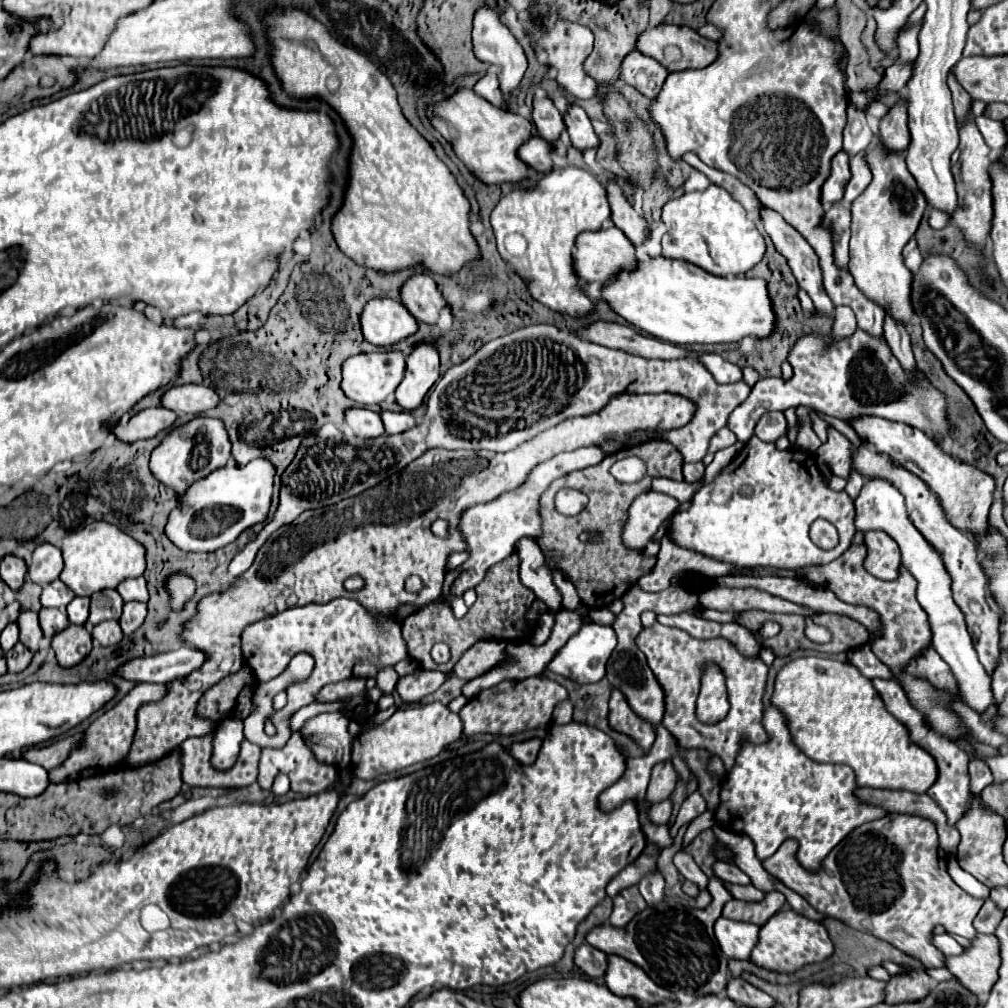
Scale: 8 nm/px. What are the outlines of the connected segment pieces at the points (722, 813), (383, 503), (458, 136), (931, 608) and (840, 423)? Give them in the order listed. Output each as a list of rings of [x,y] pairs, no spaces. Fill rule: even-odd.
[[[769,707],[763,713],[763,721],[769,741],[761,745],[745,743],[741,747],[733,771],[721,783],[721,805],[715,811],[715,819],[733,833],[749,835],[760,861],[773,855],[785,839],[797,839],[797,859],[805,869],[813,871],[849,831],[883,817],[885,811],[857,801],[853,795],[855,773],[851,767],[817,763],[801,753],[793,745],[777,709]]]
[[[673,393],[619,395],[601,411],[567,419],[513,451],[429,449],[403,471],[383,479],[357,497],[349,497],[331,507],[303,511],[293,523],[283,525],[269,537],[259,549],[251,569],[239,577],[239,587],[201,599],[197,607],[199,613],[187,623],[183,635],[187,643],[193,643],[207,653],[207,663],[185,679],[171,681],[169,693],[161,701],[147,703],[139,709],[135,743],[127,763],[137,767],[157,761],[185,739],[205,737],[205,733],[214,732],[216,725],[199,717],[197,703],[209,687],[243,667],[241,633],[245,625],[253,625],[253,621],[261,621],[289,607],[329,603],[337,597],[351,597],[371,613],[389,613],[391,617],[403,603],[427,605],[441,593],[449,555],[467,549],[459,531],[461,513],[465,513],[465,509],[489,503],[499,499],[501,493],[517,489],[541,461],[547,461],[557,453],[591,445],[599,447],[605,441],[627,443],[635,431],[665,433],[689,423],[693,411],[695,405],[691,401]],[[435,519],[449,521],[449,539],[439,539],[431,533],[431,523]],[[349,575],[361,575],[365,587],[347,593],[343,581]],[[409,575],[419,575],[423,579],[423,589],[419,593],[405,591],[405,579]]]
[[[459,89],[447,101],[429,109],[433,127],[453,143],[457,157],[483,181],[483,183],[521,183],[529,177],[529,165],[517,157],[517,149],[533,137],[531,121],[509,109],[489,105],[471,89]]]
[[[873,479],[873,481],[865,481],[859,497],[854,500],[855,508],[855,528],[856,531],[866,532],[869,529],[879,529],[885,531],[889,537],[893,537],[901,549],[903,555],[903,565],[909,569],[909,573],[917,579],[917,601],[921,603],[921,607],[925,609],[925,613],[929,615],[929,623],[931,623],[931,643],[937,649],[937,653],[941,655],[941,659],[951,667],[963,701],[975,709],[977,703],[983,703],[985,709],[993,705],[993,693],[991,693],[991,677],[985,673],[983,665],[977,659],[977,653],[973,649],[967,625],[965,625],[965,617],[961,613],[961,609],[955,605],[953,597],[951,597],[951,581],[949,581],[949,573],[943,567],[941,555],[933,549],[933,545],[919,533],[919,529],[913,525],[913,521],[909,521],[909,515],[905,511],[905,503],[901,493],[889,485],[883,479]],[[971,689],[975,697],[981,699],[971,699]]]
[[[818,412],[817,414],[824,419],[828,424],[831,424],[834,428],[836,428],[839,432],[841,432],[844,436],[846,436],[849,441],[851,442],[851,450],[856,451],[857,448],[860,446],[860,439],[854,429],[845,421],[829,417],[824,413]]]

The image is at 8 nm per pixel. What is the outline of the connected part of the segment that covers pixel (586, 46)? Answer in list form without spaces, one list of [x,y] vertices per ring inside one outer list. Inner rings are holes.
[[[539,1],[537,9],[533,9],[533,13],[541,19],[541,23],[543,23],[543,27],[545,27],[543,33],[541,33],[541,41],[539,41],[539,43],[543,45],[543,49],[545,49],[547,55],[549,55],[547,65],[553,67],[553,69],[557,69],[555,81],[557,81],[559,85],[567,87],[569,93],[575,95],[577,99],[593,99],[593,97],[597,97],[599,85],[597,85],[597,81],[593,81],[593,77],[589,77],[589,75],[585,73],[583,68],[583,62],[593,50],[594,35],[591,30],[587,29],[587,27],[581,27],[581,25],[577,25],[577,23],[561,21],[561,19],[549,23],[549,3],[547,3],[547,1]]]

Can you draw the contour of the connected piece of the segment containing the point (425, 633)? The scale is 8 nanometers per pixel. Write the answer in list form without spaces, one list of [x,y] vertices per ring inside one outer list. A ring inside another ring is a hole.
[[[517,553],[509,555],[505,561],[493,565],[489,573],[485,575],[485,581],[481,581],[475,591],[477,591],[477,601],[469,609],[469,613],[463,619],[455,619],[451,609],[447,605],[427,605],[419,609],[417,613],[409,615],[403,621],[403,635],[409,657],[415,659],[423,669],[437,669],[437,671],[451,671],[453,665],[461,659],[461,655],[477,641],[481,639],[517,639],[527,635],[525,625],[521,623],[527,609],[535,601],[535,595],[519,583],[519,557]],[[519,633],[519,635],[517,635]],[[435,643],[447,643],[451,649],[451,659],[443,665],[437,665],[431,659],[431,647]]]

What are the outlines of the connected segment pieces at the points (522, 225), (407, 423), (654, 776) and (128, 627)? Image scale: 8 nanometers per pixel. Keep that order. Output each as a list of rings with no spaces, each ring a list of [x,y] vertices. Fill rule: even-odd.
[[[573,165],[555,167],[533,189],[511,191],[491,213],[497,249],[525,281],[531,297],[557,313],[579,319],[595,313],[595,303],[587,297],[581,279],[575,275],[575,239],[583,231],[603,229],[609,219],[611,209],[605,187],[593,173]]]
[[[383,411],[383,413],[381,413],[381,419],[383,419],[385,431],[387,431],[389,435],[403,433],[405,429],[411,429],[413,425],[417,425],[417,421],[413,419],[413,415],[411,415],[411,413],[407,413],[407,411],[401,411],[401,413]]]
[[[661,761],[653,767],[653,773],[651,773],[651,783],[649,783],[649,789],[647,789],[647,799],[651,803],[659,803],[659,801],[665,801],[671,797],[671,793],[675,791],[677,787],[677,771],[673,767],[671,761]]]
[[[135,601],[125,603],[123,615],[119,619],[119,625],[121,625],[123,633],[131,635],[133,631],[137,631],[143,625],[145,615],[147,615],[147,605],[145,603],[135,603]]]

